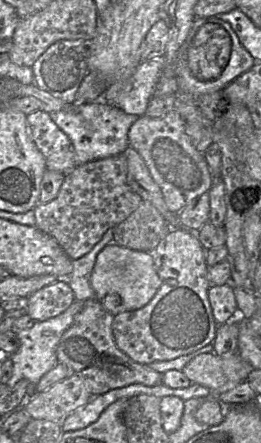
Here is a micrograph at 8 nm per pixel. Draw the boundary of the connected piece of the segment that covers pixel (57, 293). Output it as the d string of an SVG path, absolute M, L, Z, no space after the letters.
M57 280L32 293L24 303L26 313L36 322L41 322L60 315L74 301L69 283Z

